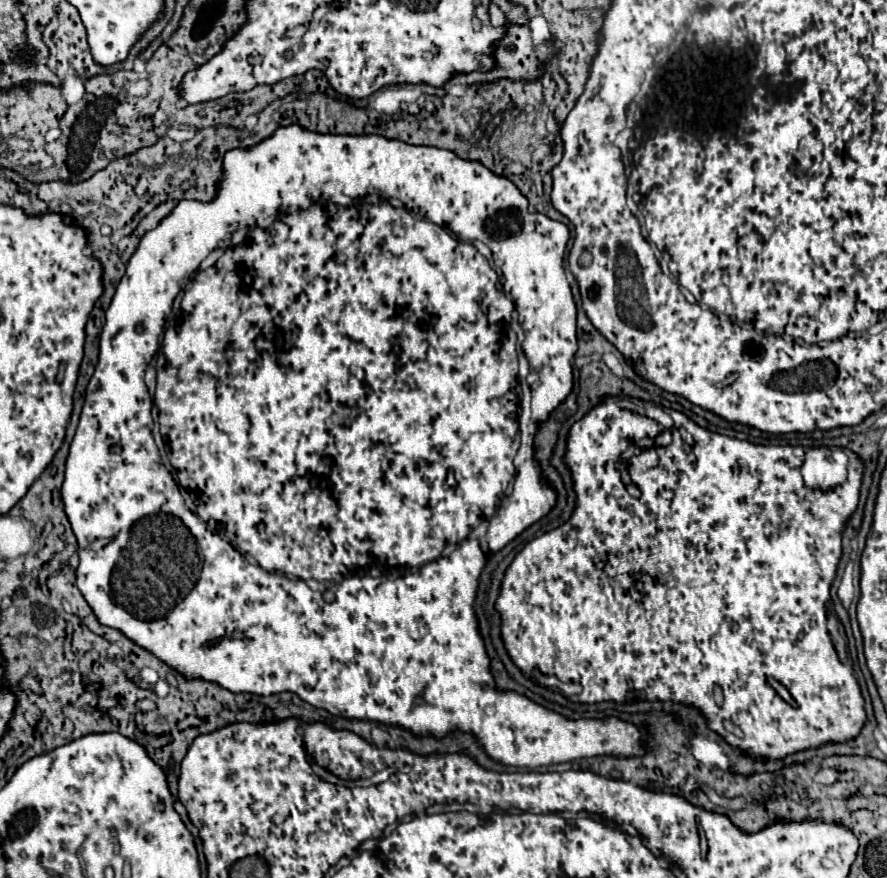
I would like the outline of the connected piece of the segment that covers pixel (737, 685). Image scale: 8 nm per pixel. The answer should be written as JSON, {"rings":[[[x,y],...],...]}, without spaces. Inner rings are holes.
{"rings":[[[608,398],[606,402],[602,402],[600,406],[596,406],[594,410],[590,410],[582,420],[578,420],[578,422],[570,428],[568,452],[566,452],[566,458],[564,458],[564,460],[566,460],[568,468],[572,470],[572,478],[574,478],[576,510],[574,510],[572,518],[570,518],[564,526],[560,526],[560,528],[552,530],[552,532],[546,532],[544,536],[540,536],[540,538],[528,542],[528,544],[524,546],[524,550],[514,558],[514,562],[510,564],[510,568],[508,568],[506,574],[504,574],[502,588],[500,588],[500,596],[498,596],[498,600],[496,600],[496,608],[498,608],[498,612],[502,614],[502,640],[504,640],[504,646],[506,646],[508,654],[512,656],[512,660],[516,662],[516,666],[518,666],[522,672],[526,672],[526,674],[530,674],[530,670],[532,670],[534,666],[538,666],[544,674],[554,674],[554,676],[558,676],[562,682],[570,682],[570,680],[572,680],[572,682],[580,682],[580,684],[582,684],[582,690],[586,690],[586,704],[604,702],[604,700],[616,700],[616,696],[626,696],[626,694],[630,694],[630,692],[636,692],[638,696],[660,696],[660,700],[678,700],[678,702],[694,704],[696,708],[700,708],[700,710],[704,712],[704,716],[708,718],[708,726],[710,726],[714,732],[722,734],[724,740],[730,742],[732,746],[746,748],[748,754],[758,756],[758,758],[776,760],[776,758],[782,758],[782,756],[792,754],[792,752],[798,752],[798,750],[816,748],[816,746],[820,746],[820,744],[824,744],[824,742],[846,742],[846,740],[854,738],[854,736],[860,732],[860,728],[864,726],[864,722],[866,722],[866,712],[864,712],[864,700],[862,700],[862,694],[860,694],[860,686],[858,686],[858,682],[856,682],[856,678],[854,678],[852,666],[844,666],[844,664],[838,660],[838,654],[836,654],[834,646],[832,646],[832,640],[822,640],[822,638],[830,638],[830,636],[828,636],[828,630],[826,630],[826,616],[828,616],[826,604],[828,604],[828,600],[830,600],[830,594],[828,594],[828,592],[830,592],[830,584],[832,584],[832,580],[834,580],[834,576],[836,576],[836,566],[838,566],[838,560],[840,560],[840,554],[842,554],[842,530],[844,530],[846,520],[848,520],[848,518],[852,516],[852,512],[856,510],[856,506],[858,506],[858,496],[860,496],[860,478],[862,478],[864,466],[862,466],[862,462],[858,460],[858,456],[856,456],[854,452],[848,452],[850,464],[848,468],[848,480],[846,480],[844,484],[834,486],[834,488],[828,488],[826,492],[820,490],[820,488],[810,490],[810,488],[806,488],[806,484],[802,482],[802,474],[800,474],[800,466],[804,464],[804,458],[806,458],[806,452],[804,452],[802,446],[758,446],[758,444],[750,444],[750,442],[746,442],[746,440],[738,440],[738,438],[730,438],[730,436],[722,436],[722,434],[714,434],[714,432],[706,432],[706,430],[702,430],[702,434],[696,436],[696,446],[686,446],[686,444],[680,440],[680,436],[676,436],[674,442],[672,442],[671,431],[666,428],[662,432],[662,426],[660,426],[658,422],[650,420],[646,414],[632,412],[632,410],[628,410],[626,406],[624,406],[624,408],[622,408],[622,406],[624,406],[624,404],[618,402],[616,398]],[[653,446],[666,446],[666,448],[650,448],[650,450],[646,450],[646,452],[638,452],[638,454],[632,458],[632,462],[630,462],[630,474],[632,474],[632,480],[634,480],[634,484],[636,484],[634,485],[630,480],[627,463],[638,448],[645,450]],[[776,692],[791,706],[796,707],[796,720],[788,720],[788,724],[784,724],[784,732],[776,732],[776,728],[772,728],[772,732],[768,732],[768,724],[776,724],[776,720],[780,720],[780,716],[784,716],[784,712],[788,712],[788,704],[784,704],[784,700],[782,700]],[[730,722],[736,724],[736,726],[742,730],[742,736],[736,736],[736,734],[732,734],[732,732],[728,732],[728,730],[724,728],[724,726],[730,726]]]}

